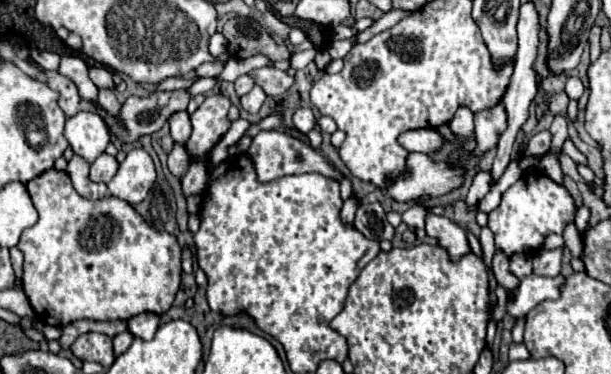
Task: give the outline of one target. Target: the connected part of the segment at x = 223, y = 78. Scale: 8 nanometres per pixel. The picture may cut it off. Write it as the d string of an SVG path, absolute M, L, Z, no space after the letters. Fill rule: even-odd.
M262 54L246 59L236 59L236 57L233 57L225 64L218 79L219 82L234 82L241 75L247 74L254 69L269 65L272 65L272 61Z

